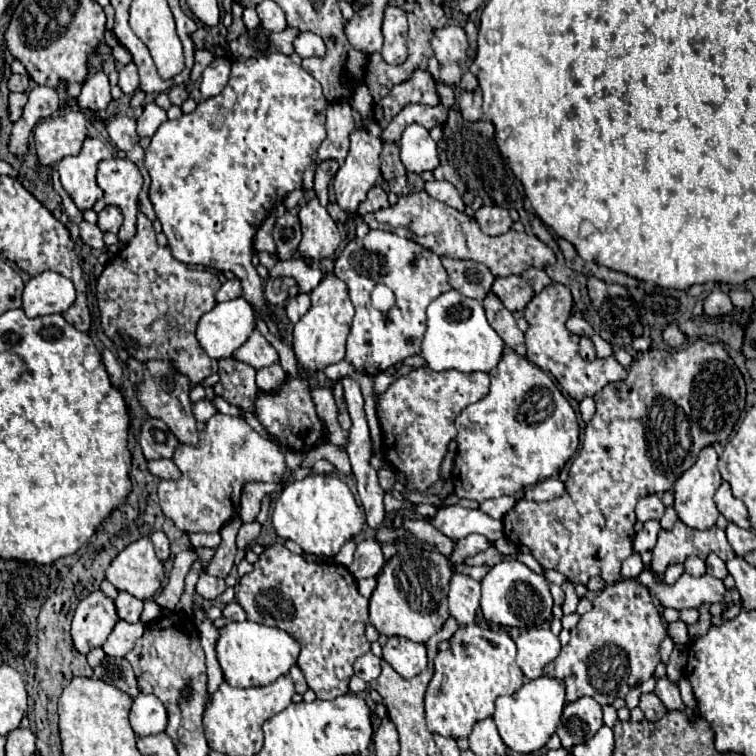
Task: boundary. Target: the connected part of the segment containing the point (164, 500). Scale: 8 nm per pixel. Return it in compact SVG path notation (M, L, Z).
M216 412L206 422L198 446L190 448L178 444L172 460L182 470L182 478L162 480L158 498L162 512L184 532L218 532L226 520L238 516L240 490L246 480L280 482L282 474L288 470L284 452L272 440L262 438L242 418L222 412Z

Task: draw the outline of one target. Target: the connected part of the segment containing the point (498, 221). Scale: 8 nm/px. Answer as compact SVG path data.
M482 206L480 210L476 210L474 218L480 224L480 230L488 236L498 236L512 228L510 212L500 206Z

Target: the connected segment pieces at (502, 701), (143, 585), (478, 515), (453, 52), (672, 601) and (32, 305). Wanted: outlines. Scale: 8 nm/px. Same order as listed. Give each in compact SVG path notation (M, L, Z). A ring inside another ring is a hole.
M540 676L538 680L528 680L512 696L498 698L492 720L496 722L502 742L510 750L514 750L518 754L530 754L530 752L544 748L546 742L550 740L550 736L556 732L564 706L566 706L566 700L564 700L562 684L558 684L558 680L554 680L554 678Z
M140 538L112 560L106 570L106 580L138 600L150 600L162 588L164 566L156 558L152 542Z
M444 506L436 510L436 514L430 518L430 524L452 540L462 540L472 532L484 534L490 542L502 536L500 520L492 520L484 512L468 510L464 506Z
M446 26L432 36L434 56L440 62L440 78L444 84L460 84L460 62L466 60L468 40L462 26Z
M682 574L672 586L668 586L664 580L658 584L658 588L652 588L650 594L658 598L662 606L670 606L676 610L682 608L698 608L704 602L722 602L724 600L724 584L722 580L704 574L700 578L694 578L690 574Z
M42 272L26 284L22 294L22 310L28 318L56 314L68 310L74 304L74 298L76 290L70 280L56 272Z

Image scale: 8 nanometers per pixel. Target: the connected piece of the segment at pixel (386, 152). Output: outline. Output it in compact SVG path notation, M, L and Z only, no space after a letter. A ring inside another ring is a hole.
M384 144L384 150L382 150L382 176L384 180L392 180L396 176L402 176L406 174L402 162L400 162L400 156L398 156L398 146L396 144Z

